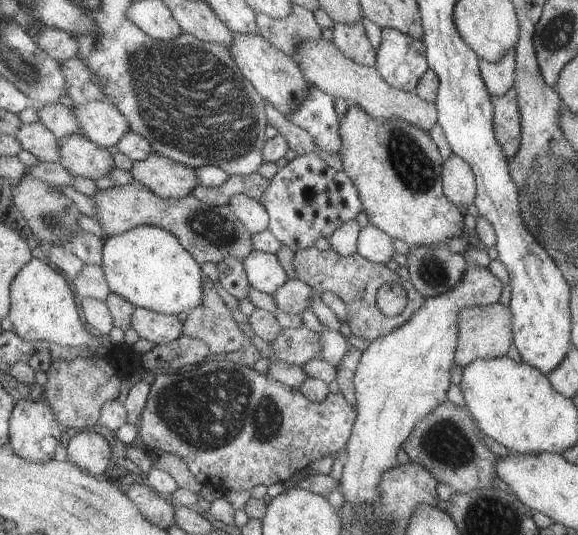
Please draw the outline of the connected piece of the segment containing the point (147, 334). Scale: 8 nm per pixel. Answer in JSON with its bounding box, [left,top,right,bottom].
[131,307,181,345]

